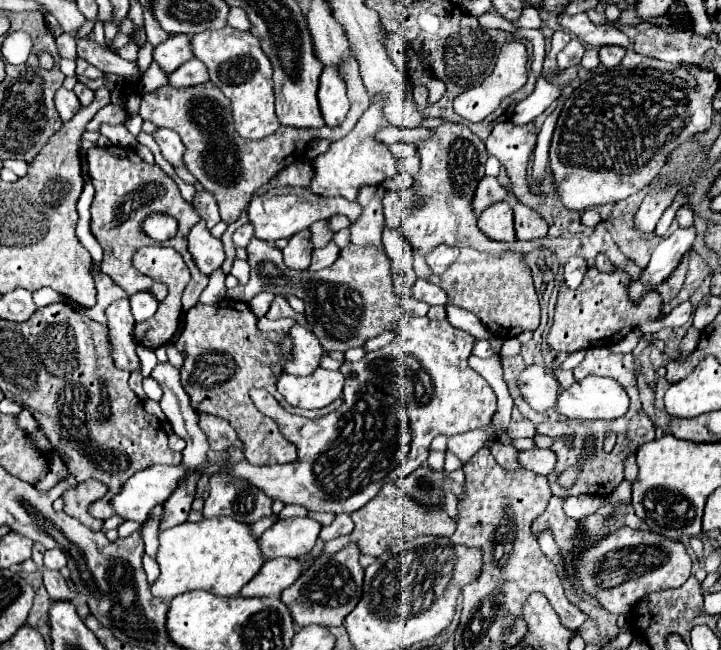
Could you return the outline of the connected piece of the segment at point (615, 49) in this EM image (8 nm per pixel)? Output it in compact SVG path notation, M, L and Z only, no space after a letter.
M602 46L602 48L598 50L598 54L600 54L602 66L614 68L614 66L618 66L618 64L622 62L622 58L624 58L624 48L620 48L620 46Z

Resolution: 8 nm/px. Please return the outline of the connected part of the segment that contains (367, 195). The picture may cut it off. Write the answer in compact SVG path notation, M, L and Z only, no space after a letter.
M360 188L356 202L362 206L362 214L354 224L350 224L350 236L354 244L374 244L382 246L382 228L384 228L384 214L382 214L382 196L384 188Z

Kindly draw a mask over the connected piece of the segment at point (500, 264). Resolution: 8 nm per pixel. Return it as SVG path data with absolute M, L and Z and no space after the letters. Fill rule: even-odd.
M460 248L458 260L444 274L432 276L430 282L440 286L442 290L446 290L450 304L466 308L472 314L476 314L486 324L486 328L496 336L518 336L524 330L536 330L536 326L540 322L538 296L536 296L536 290L534 290L532 272L524 262L524 254L508 250L502 256L494 256L494 254L488 254L488 252L480 252L476 248Z

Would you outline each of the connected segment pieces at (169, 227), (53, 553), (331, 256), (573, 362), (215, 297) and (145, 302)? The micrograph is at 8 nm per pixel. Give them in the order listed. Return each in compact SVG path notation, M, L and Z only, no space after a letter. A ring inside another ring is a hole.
M166 214L148 216L148 218L142 222L142 230L144 230L150 238L154 238L154 240L158 240L158 242L164 242L164 240L172 238L172 236L176 234L176 228L178 228L176 220L172 220L172 218L166 216Z
M46 550L46 554L44 554L44 568L60 570L62 566L66 566L64 552L60 552L60 550Z
M330 242L324 248L312 252L312 262L310 270L320 270L320 268L328 268L338 258L340 248L333 242Z
M578 350L578 352L574 352L574 354L570 354L560 366L558 366L558 370L574 370L580 362L582 362L582 358L584 358L584 350Z
M218 268L216 272L212 272L212 274L210 274L210 284L208 284L206 290L202 292L200 302L202 302L202 304L214 304L214 302L220 302L220 300L226 296L224 280L226 280L226 274L224 274L220 268Z
M148 290L136 292L136 294L129 297L129 300L135 322L143 322L152 317L159 305L156 296Z

